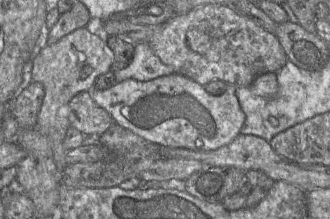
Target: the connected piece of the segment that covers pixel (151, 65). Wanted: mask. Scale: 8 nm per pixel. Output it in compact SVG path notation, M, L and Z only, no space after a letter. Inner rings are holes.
M138 43L135 44L130 64L121 70L113 71L113 73L117 83L120 83L127 79L149 81L174 74L174 70L160 60L148 43Z

